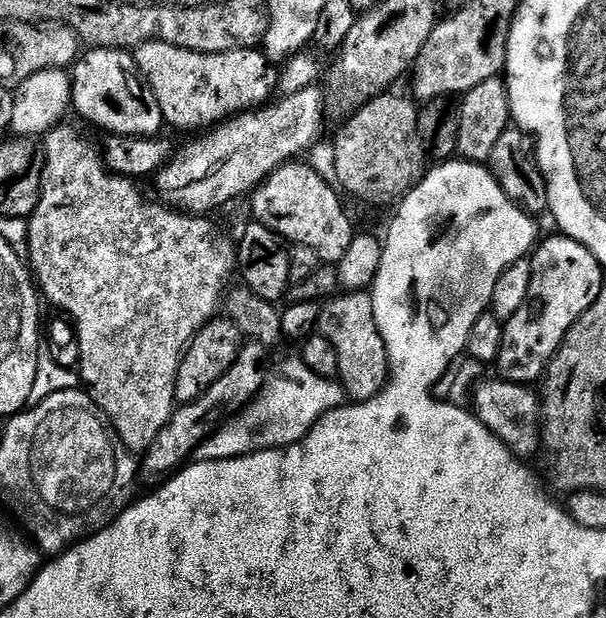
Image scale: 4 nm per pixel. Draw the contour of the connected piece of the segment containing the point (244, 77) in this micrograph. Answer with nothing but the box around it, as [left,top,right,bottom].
[136,42,270,131]

